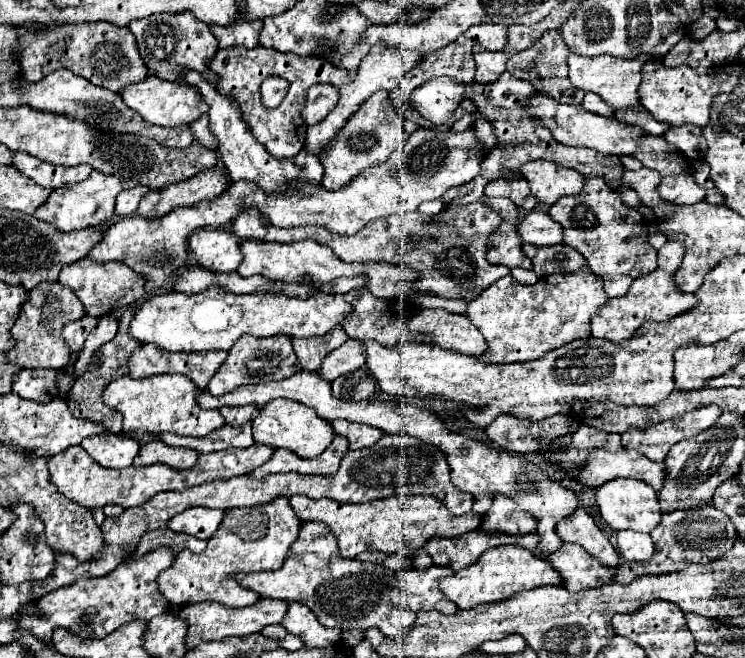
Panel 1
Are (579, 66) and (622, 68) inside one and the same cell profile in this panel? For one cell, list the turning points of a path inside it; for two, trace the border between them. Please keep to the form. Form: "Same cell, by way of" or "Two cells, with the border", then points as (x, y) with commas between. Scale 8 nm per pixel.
Same cell, by way of (594, 78)

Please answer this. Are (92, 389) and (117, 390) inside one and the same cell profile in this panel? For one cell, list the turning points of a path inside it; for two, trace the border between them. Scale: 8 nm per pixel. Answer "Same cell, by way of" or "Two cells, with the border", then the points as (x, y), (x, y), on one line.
Two cells, with the border (122, 433), (122, 416), (118, 412), (111, 410), (110, 407), (106, 407), (101, 396), (103, 388), (107, 384), (128, 374)

